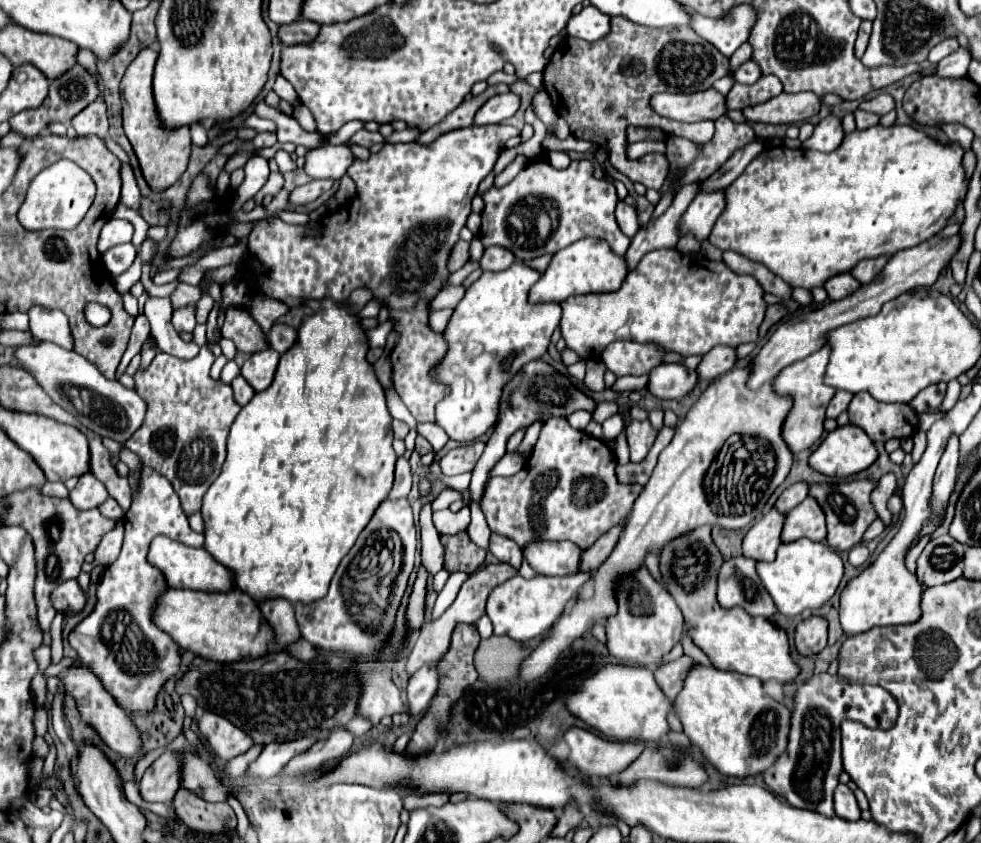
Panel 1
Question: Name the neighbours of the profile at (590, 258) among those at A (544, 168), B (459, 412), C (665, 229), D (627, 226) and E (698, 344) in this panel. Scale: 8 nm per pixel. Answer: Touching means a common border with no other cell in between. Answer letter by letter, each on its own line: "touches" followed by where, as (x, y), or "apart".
A: touches (592, 237)
B: touches (538, 303)
C: touches (625, 262)
D: apart
E: touches (597, 292)

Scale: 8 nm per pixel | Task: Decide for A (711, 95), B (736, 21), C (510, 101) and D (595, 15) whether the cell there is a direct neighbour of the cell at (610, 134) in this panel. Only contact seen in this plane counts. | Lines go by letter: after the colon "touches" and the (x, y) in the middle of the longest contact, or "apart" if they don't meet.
A: touches (678, 92)
B: touches (709, 42)
C: apart
D: touches (595, 41)

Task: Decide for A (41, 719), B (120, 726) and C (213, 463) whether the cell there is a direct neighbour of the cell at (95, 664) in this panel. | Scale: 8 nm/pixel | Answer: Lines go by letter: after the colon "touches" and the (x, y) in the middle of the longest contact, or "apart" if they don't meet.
A: apart
B: touches (104, 687)
C: touches (170, 485)

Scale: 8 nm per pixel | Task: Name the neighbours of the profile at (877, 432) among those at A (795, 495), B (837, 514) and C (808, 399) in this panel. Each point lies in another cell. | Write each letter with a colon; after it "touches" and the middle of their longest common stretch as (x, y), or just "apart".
A: apart
B: apart
C: apart

